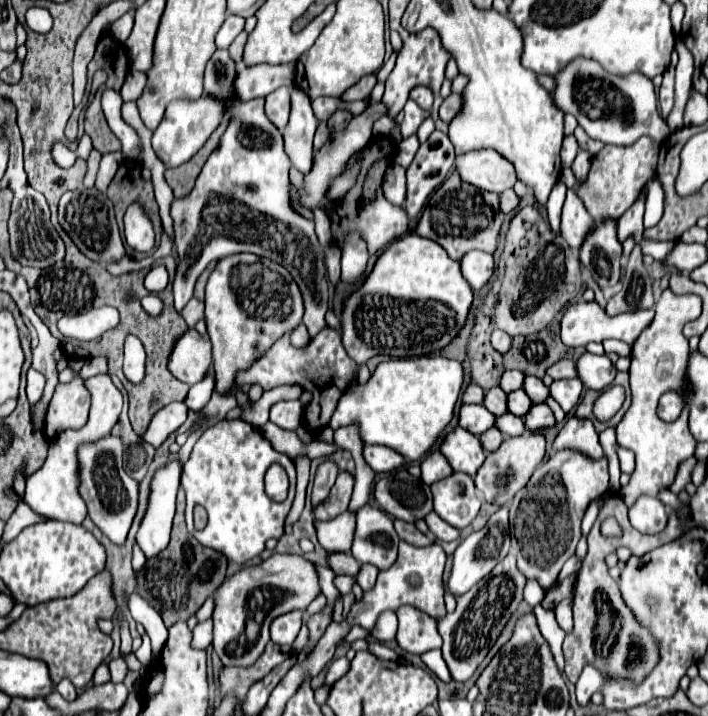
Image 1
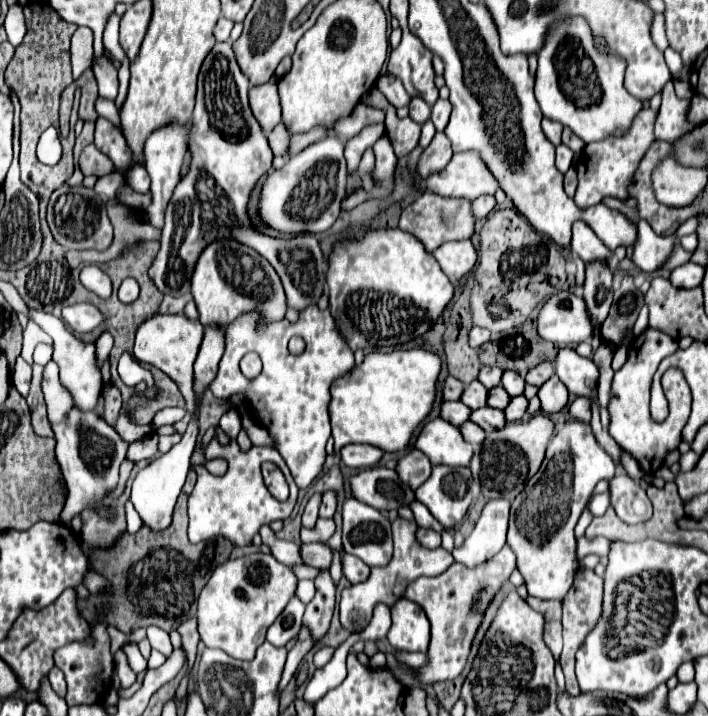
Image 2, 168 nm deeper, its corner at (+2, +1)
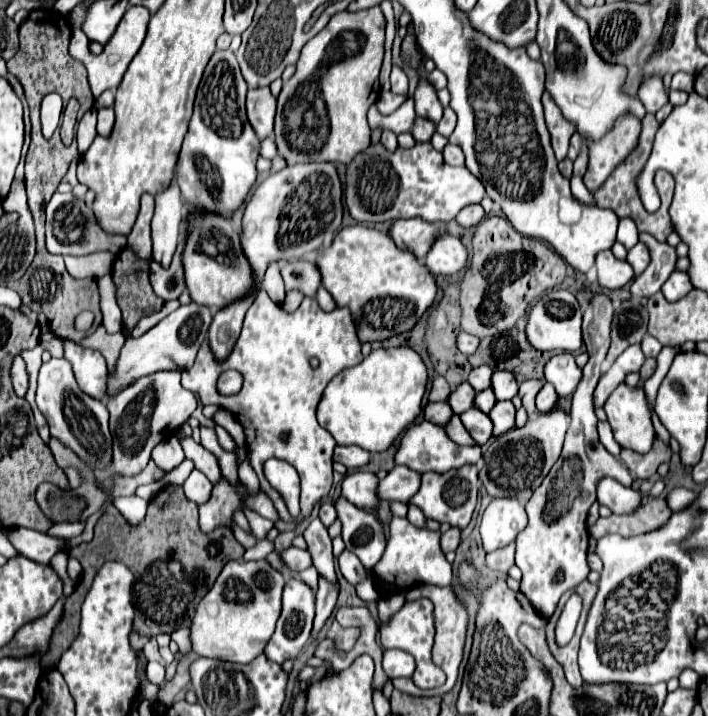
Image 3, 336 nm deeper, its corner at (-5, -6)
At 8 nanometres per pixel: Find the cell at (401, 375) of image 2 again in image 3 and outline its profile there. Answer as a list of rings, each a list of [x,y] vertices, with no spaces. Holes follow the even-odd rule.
[[[380,347],[359,365],[331,379],[319,403],[319,421],[335,437],[337,445],[357,445],[371,453],[387,451],[423,413],[427,381],[427,365],[411,347]]]

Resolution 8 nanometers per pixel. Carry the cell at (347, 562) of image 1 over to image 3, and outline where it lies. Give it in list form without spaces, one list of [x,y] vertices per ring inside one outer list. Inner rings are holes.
[[[289,547],[287,551],[281,553],[281,557],[285,559],[285,563],[293,569],[293,571],[303,571],[307,567],[313,565],[311,561],[311,553],[305,549],[297,549],[297,547]]]

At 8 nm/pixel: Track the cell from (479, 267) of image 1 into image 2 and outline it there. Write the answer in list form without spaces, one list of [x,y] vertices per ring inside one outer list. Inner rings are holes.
[[[454,240],[454,242],[442,244],[440,248],[436,248],[436,252],[432,252],[432,256],[436,258],[442,272],[452,282],[458,282],[462,276],[466,276],[474,268],[478,258],[470,240],[462,240],[462,242]]]

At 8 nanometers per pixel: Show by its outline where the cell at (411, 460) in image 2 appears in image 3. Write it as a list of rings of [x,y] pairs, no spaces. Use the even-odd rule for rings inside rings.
[[[397,465],[389,471],[385,479],[379,483],[379,495],[383,495],[385,501],[401,501],[409,503],[411,495],[415,495],[421,487],[421,473],[411,471],[405,465]]]

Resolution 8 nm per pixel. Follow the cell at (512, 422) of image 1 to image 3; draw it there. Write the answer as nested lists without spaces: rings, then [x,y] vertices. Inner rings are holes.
[[[471,409],[471,411],[465,411],[461,415],[461,421],[463,425],[467,427],[467,431],[471,433],[471,437],[483,445],[487,443],[491,437],[493,437],[493,421],[479,409]]]

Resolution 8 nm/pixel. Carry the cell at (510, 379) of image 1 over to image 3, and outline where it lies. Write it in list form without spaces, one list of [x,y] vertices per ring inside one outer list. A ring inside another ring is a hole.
[[[475,367],[469,375],[469,383],[475,387],[475,391],[485,391],[491,387],[491,375],[493,375],[491,367]]]

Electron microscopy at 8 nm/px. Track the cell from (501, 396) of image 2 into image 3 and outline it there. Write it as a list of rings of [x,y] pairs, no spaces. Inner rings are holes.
[[[491,389],[481,391],[481,393],[477,393],[477,397],[475,397],[475,407],[481,409],[483,413],[491,413],[491,409],[495,407],[495,403],[497,403],[497,399],[495,399],[495,393],[493,393]]]

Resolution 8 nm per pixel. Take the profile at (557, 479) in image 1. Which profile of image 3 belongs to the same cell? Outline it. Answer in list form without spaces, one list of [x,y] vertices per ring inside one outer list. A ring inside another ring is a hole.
[[[605,293],[593,295],[585,315],[583,315],[583,343],[589,353],[589,363],[583,367],[583,379],[573,393],[571,405],[571,425],[565,437],[563,453],[535,489],[533,497],[527,501],[527,527],[517,535],[517,555],[515,565],[523,571],[521,593],[531,601],[531,605],[543,613],[553,615],[561,595],[575,589],[589,575],[587,565],[588,511],[597,501],[597,483],[601,477],[613,477],[621,485],[631,485],[633,479],[629,469],[619,463],[607,449],[599,443],[597,417],[593,411],[593,391],[601,377],[601,365],[611,345],[611,319],[613,301]],[[557,575],[563,575],[561,579]]]

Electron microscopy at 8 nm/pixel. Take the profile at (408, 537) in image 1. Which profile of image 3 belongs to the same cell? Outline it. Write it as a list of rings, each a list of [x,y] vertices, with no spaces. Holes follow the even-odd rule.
[[[451,527],[447,533],[443,533],[441,535],[441,549],[445,551],[445,553],[449,553],[449,551],[455,551],[457,549],[457,545],[459,545],[459,529],[455,529],[455,527]]]

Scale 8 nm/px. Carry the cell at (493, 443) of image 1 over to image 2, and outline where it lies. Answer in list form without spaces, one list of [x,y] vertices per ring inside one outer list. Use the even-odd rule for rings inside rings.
[[[464,422],[458,430],[464,436],[464,440],[474,444],[474,446],[482,444],[482,440],[484,440],[484,430],[480,430],[480,426],[476,426],[474,422]]]

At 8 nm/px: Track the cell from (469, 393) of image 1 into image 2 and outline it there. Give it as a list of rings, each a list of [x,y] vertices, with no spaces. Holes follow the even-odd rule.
[[[448,376],[442,384],[442,398],[444,400],[460,400],[460,394],[462,394],[462,388],[464,384],[452,376]]]

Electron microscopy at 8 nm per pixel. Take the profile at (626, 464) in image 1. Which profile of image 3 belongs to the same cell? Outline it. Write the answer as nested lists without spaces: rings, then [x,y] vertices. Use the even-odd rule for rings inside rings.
[[[559,353],[545,365],[545,379],[557,389],[559,397],[573,395],[583,377],[581,367],[575,363],[573,353]]]

